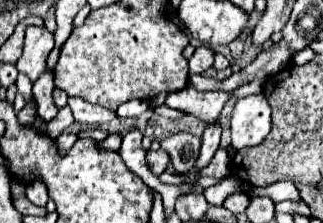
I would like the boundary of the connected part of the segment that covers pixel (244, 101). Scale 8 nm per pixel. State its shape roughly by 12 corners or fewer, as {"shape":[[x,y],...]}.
{"shape":[[260,93],[238,99],[230,127],[232,149],[262,143],[270,105]]}

